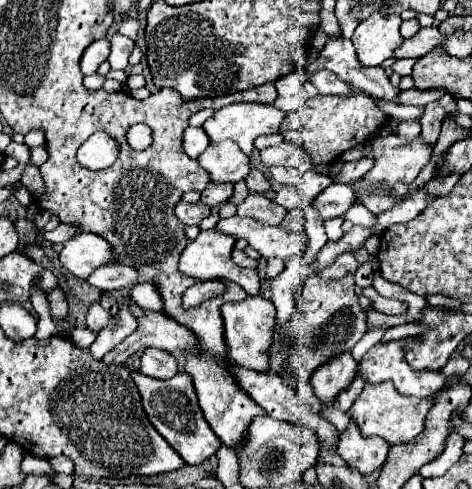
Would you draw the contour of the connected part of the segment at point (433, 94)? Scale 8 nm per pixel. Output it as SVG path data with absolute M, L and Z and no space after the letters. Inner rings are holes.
M411 88L411 90L403 90L399 94L399 100L401 100L401 104L427 106L429 102L439 100L443 94L447 94L447 90L417 90L417 88Z

